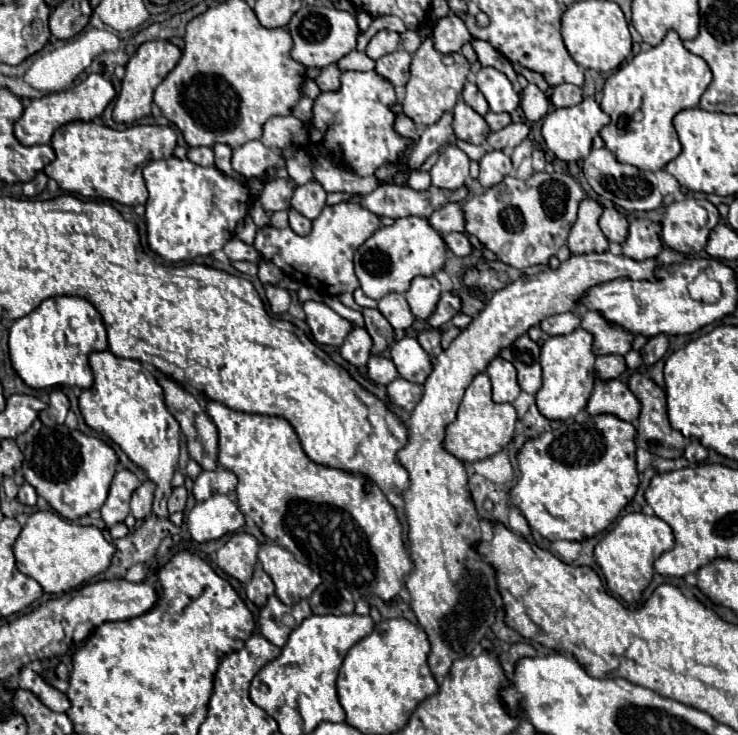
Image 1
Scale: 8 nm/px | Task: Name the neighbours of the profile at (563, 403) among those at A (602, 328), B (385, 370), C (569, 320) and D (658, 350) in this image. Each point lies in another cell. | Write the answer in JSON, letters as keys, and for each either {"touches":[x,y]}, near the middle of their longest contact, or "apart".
{"A":{"touches":[592,339]},"B":"apart","C":{"touches":[564,334]},"D":"apart"}

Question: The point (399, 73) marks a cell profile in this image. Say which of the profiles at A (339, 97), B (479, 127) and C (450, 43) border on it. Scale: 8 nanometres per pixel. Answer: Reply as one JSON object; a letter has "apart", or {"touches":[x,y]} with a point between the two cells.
{"A":{"touches":[384,77]},"B":"apart","C":"apart"}

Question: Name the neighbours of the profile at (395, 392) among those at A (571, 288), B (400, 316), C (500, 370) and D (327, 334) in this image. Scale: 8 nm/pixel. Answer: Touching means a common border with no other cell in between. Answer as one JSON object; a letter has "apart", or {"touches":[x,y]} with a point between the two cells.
{"A":{"touches":[420,398]},"B":"apart","C":"apart","D":"apart"}

